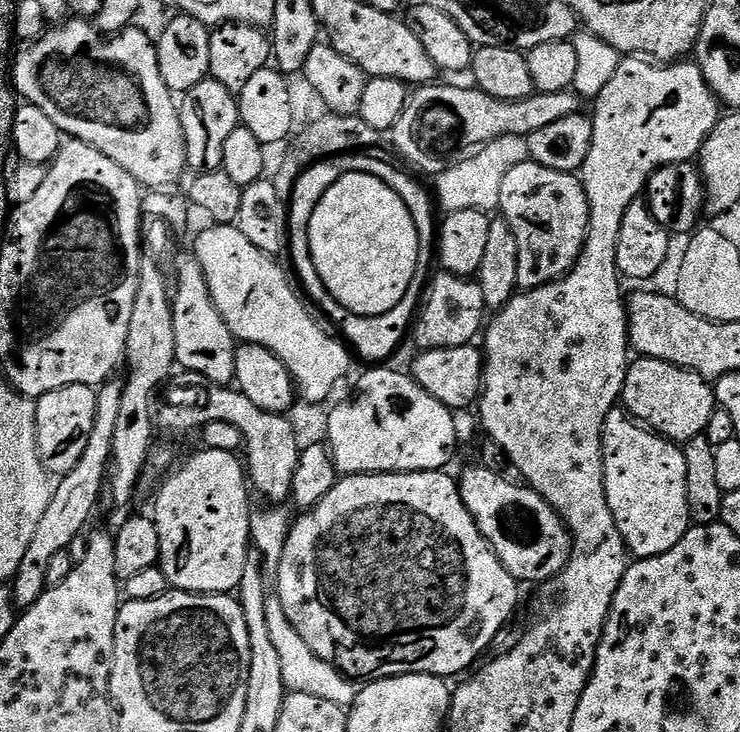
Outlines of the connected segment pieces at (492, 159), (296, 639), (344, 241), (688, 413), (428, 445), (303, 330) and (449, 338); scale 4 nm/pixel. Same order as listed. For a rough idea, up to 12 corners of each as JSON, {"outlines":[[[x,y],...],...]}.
{"outlines":[[[500,136],[435,177],[445,213],[495,213],[502,178],[529,158]],[[269,595],[284,687],[351,709],[357,685],[327,664]],[[338,178],[308,217],[345,313],[406,298],[418,230],[382,178]],[[636,358],[622,407],[673,442],[704,435],[713,385]],[[372,368],[331,406],[337,473],[439,472],[453,409]],[[240,228],[194,255],[237,341],[273,352],[301,401],[324,402],[348,352]],[[437,271],[414,317],[427,350],[472,344],[486,324],[480,281]]]}

